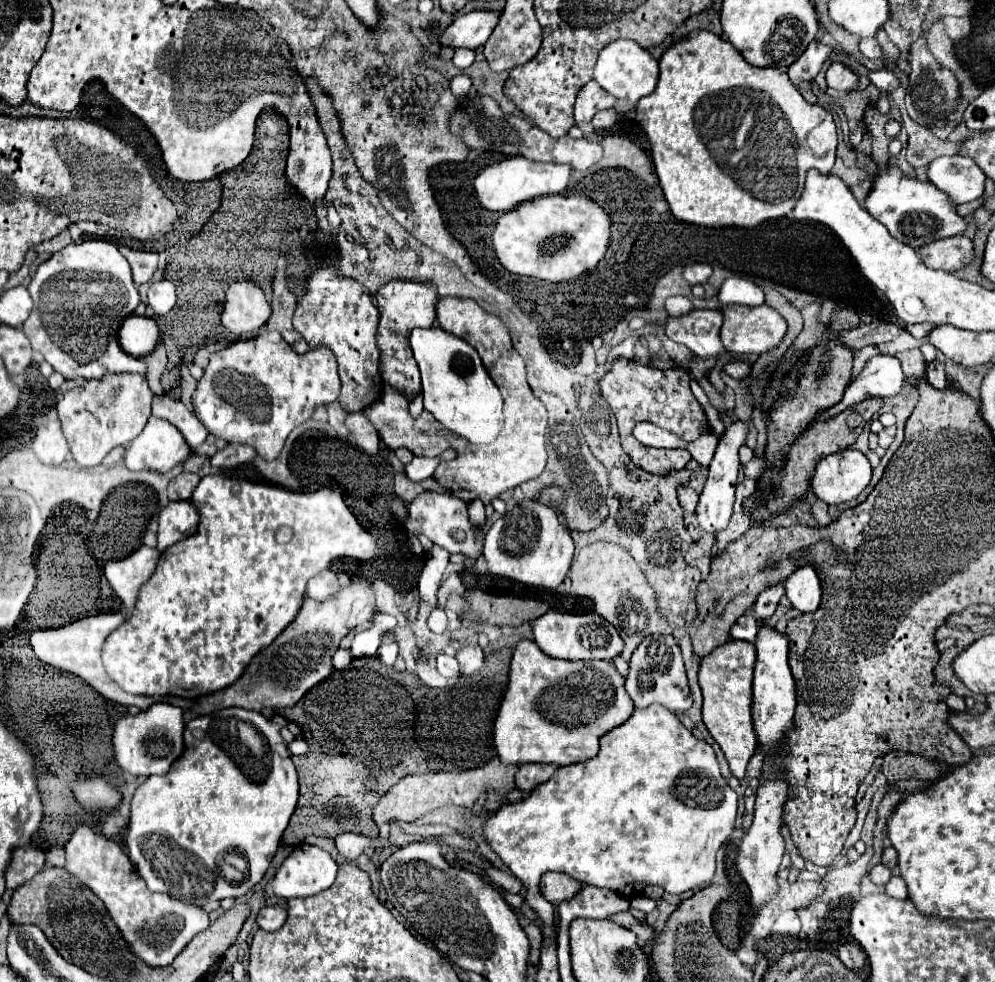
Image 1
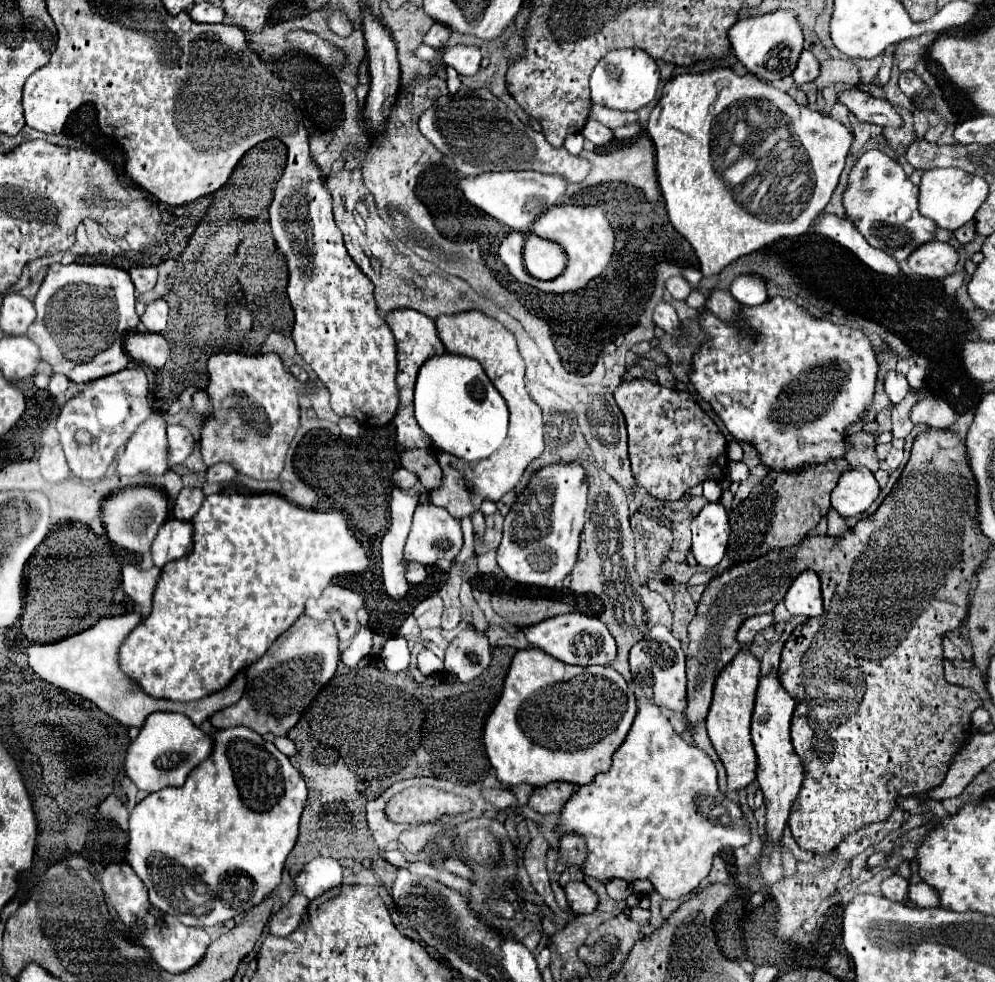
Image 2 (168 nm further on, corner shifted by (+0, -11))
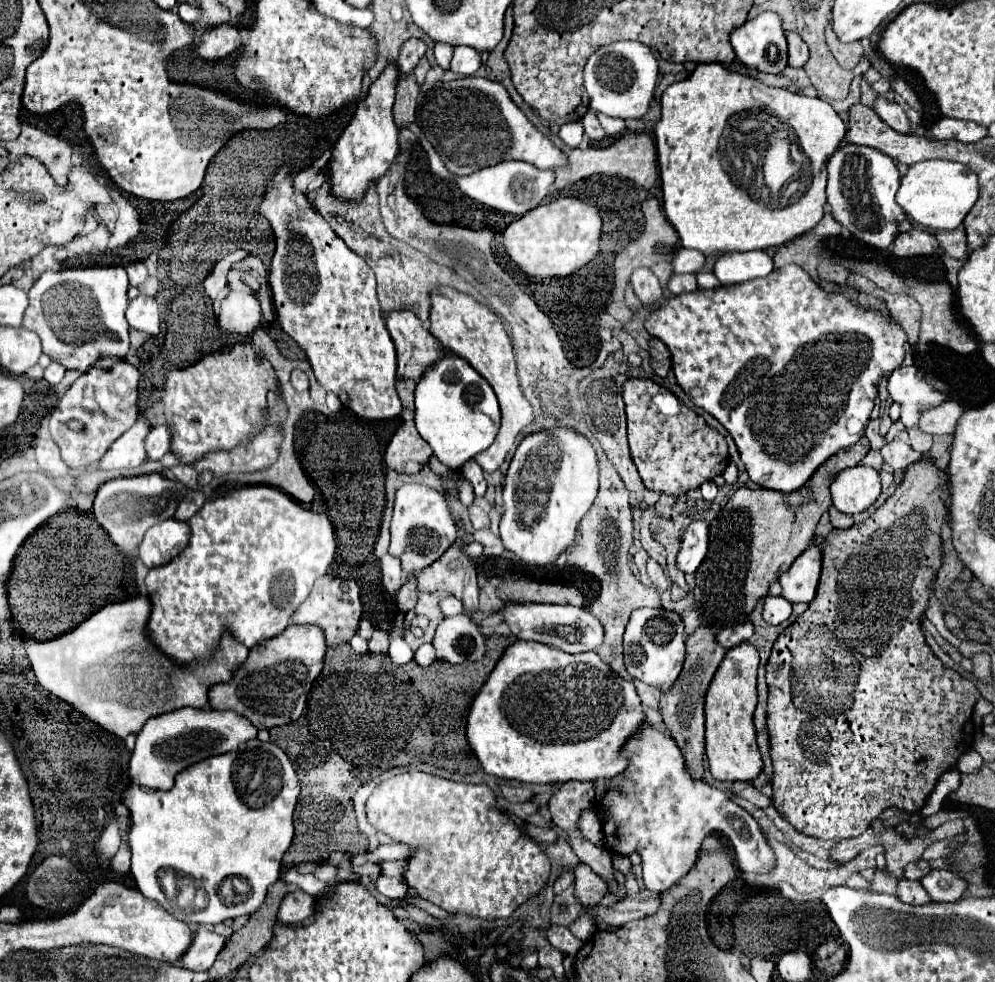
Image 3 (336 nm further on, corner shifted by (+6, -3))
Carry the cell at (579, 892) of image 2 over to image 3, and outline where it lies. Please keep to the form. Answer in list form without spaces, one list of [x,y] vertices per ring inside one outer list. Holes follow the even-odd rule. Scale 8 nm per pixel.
[[[577,864],[577,868],[575,868],[575,898],[585,908],[597,906],[607,892],[609,892],[607,882],[597,872],[591,872],[591,868],[587,868],[585,864]]]

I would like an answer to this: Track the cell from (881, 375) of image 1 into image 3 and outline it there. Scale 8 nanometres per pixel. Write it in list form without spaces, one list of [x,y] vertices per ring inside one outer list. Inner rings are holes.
[[[899,366],[893,370],[887,388],[891,398],[901,404],[901,422],[907,428],[917,426],[925,410],[949,400],[947,384],[931,374],[923,374],[917,366]]]

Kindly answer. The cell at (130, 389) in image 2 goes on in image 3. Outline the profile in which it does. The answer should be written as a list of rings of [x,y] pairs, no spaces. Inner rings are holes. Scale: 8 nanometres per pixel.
[[[119,360],[109,370],[87,370],[65,392],[57,408],[51,412],[49,430],[69,468],[83,468],[93,462],[99,462],[107,448],[137,422],[137,382],[139,370],[127,360]],[[71,422],[79,422],[83,424],[83,428],[73,430]]]

